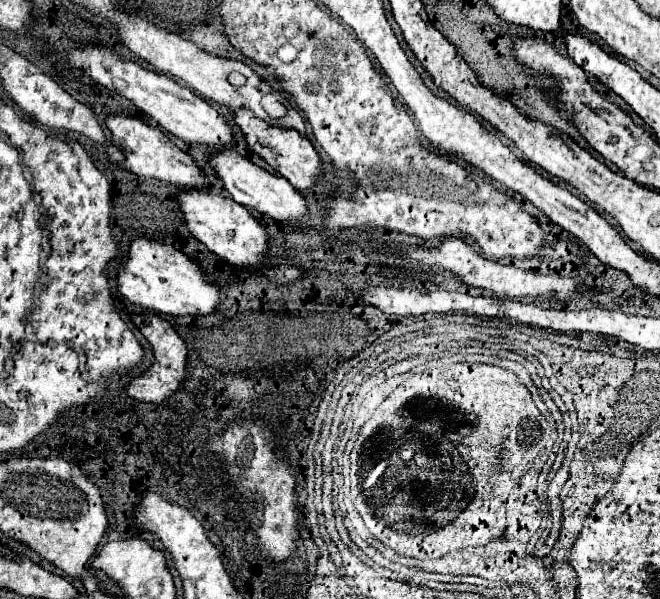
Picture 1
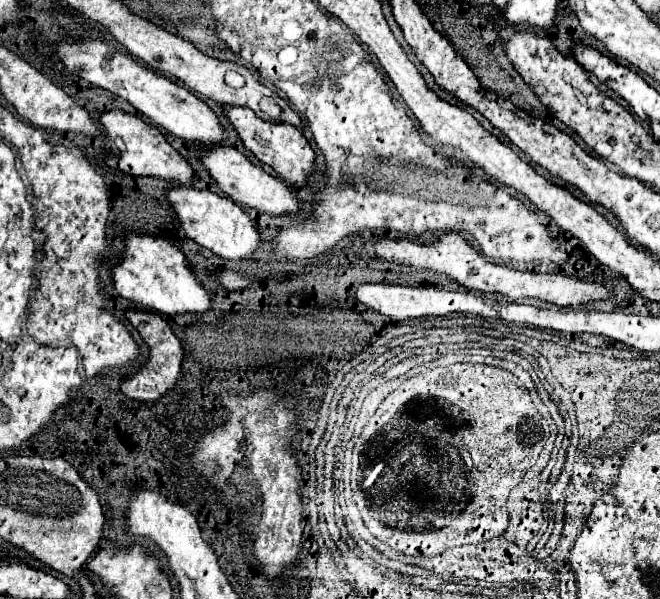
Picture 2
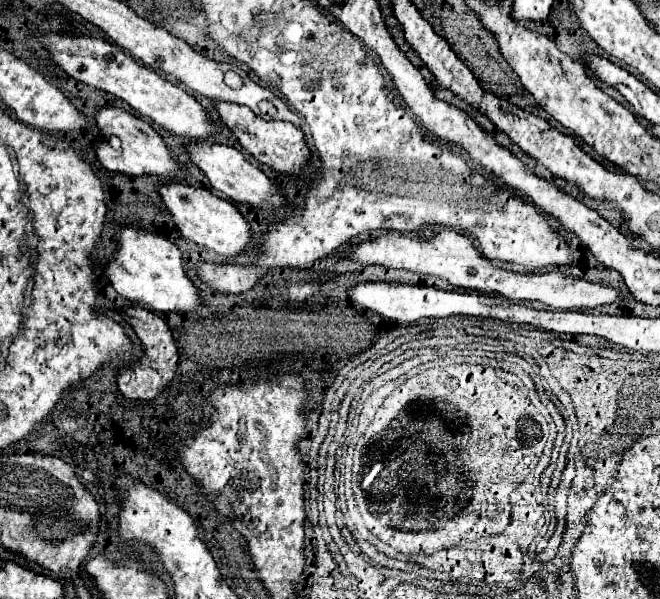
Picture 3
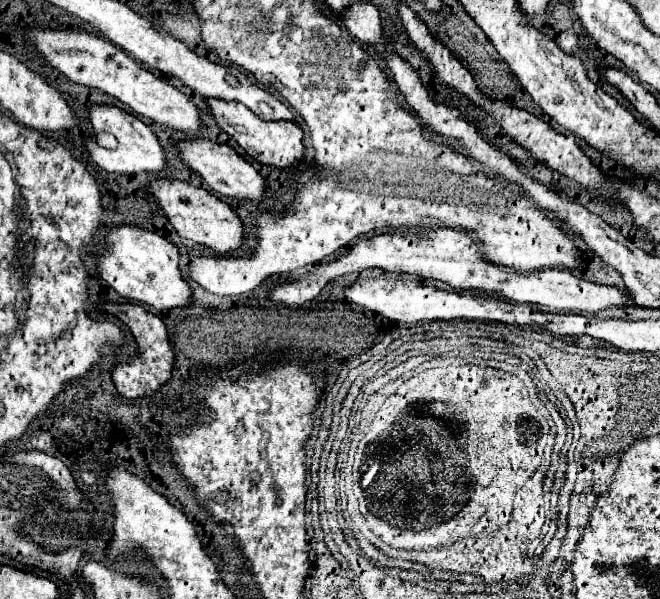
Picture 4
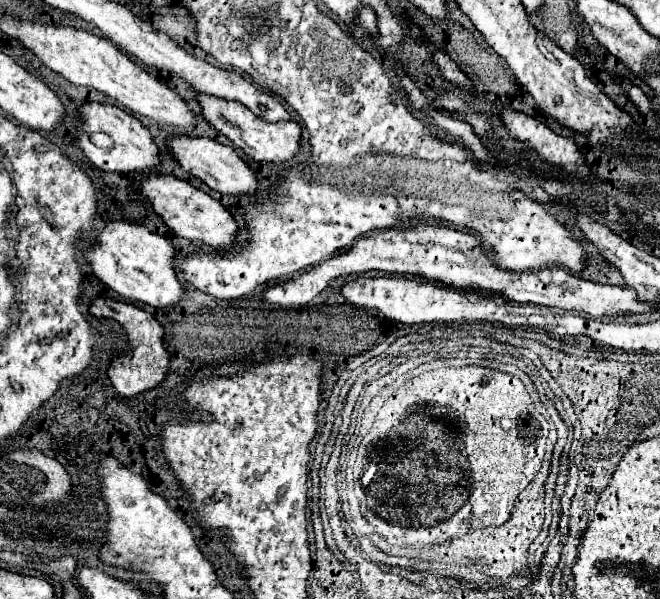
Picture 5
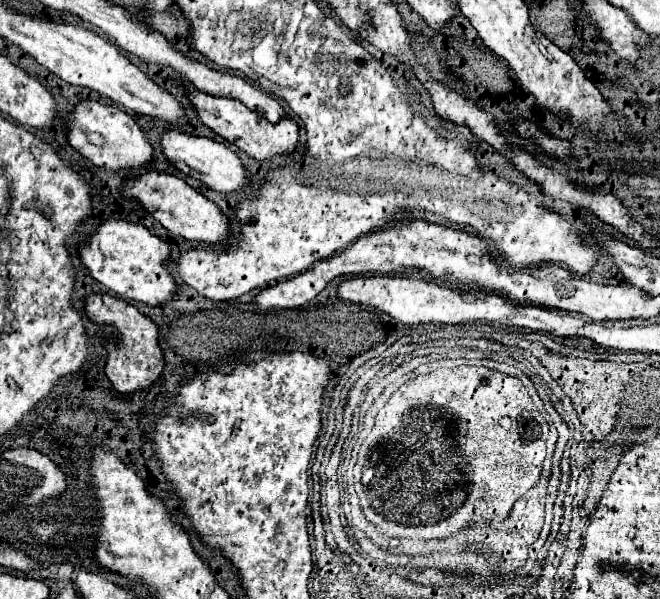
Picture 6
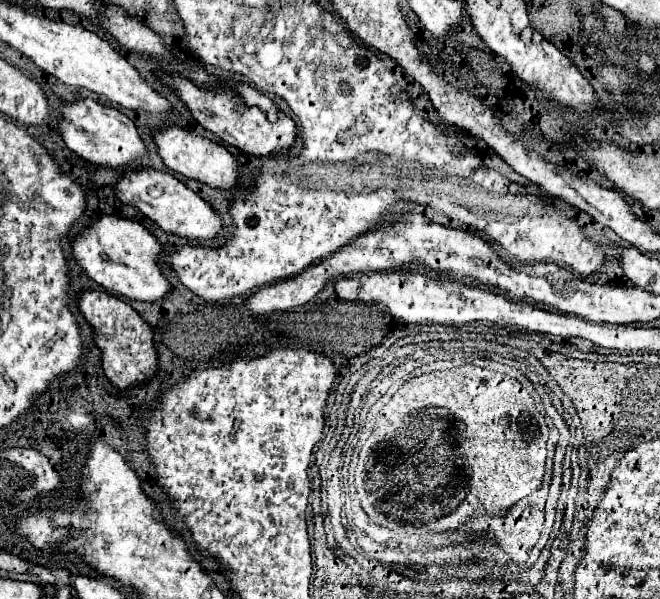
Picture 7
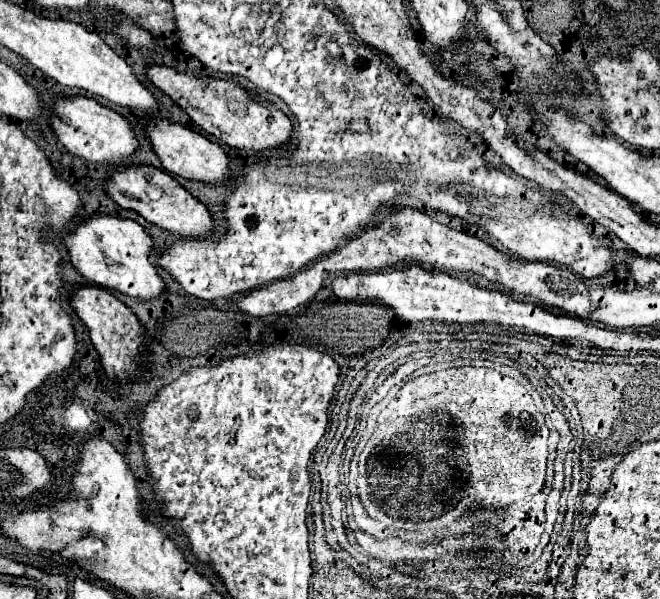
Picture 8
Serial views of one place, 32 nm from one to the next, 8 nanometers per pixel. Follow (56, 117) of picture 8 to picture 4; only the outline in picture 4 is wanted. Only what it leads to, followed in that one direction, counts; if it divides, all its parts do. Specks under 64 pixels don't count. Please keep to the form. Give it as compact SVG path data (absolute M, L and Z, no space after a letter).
M94 106L90 112L90 122L94 132L108 132L118 140L116 150L108 150L98 146L92 138L86 138L86 148L92 156L92 160L104 168L106 172L116 172L116 174L140 174L140 172L154 172L154 174L164 174L168 170L168 160L166 152L160 146L158 136L152 132L148 124L138 120L134 114L128 114L116 106Z

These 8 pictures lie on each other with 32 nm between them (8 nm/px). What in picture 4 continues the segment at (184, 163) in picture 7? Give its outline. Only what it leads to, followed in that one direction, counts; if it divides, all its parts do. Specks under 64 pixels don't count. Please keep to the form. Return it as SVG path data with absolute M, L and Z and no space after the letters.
M198 138L198 140L184 140L178 144L184 162L202 174L202 178L208 182L208 186L224 196L236 198L236 200L250 200L254 204L260 204L264 200L264 194L268 192L266 178L248 162L244 160L232 146L226 144L216 144L208 138Z

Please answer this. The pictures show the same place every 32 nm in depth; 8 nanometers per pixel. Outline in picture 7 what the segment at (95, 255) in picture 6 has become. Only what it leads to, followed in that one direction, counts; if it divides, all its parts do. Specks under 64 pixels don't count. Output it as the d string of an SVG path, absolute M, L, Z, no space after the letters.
M114 216L96 220L74 242L74 258L94 282L102 284L110 292L118 292L124 298L150 304L164 300L164 296L172 290L170 280L160 268L164 256L166 248L142 224Z

